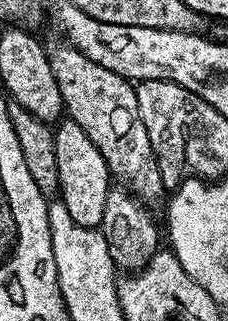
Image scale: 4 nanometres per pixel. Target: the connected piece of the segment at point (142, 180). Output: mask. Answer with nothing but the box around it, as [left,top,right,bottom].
[48,46,164,200]

